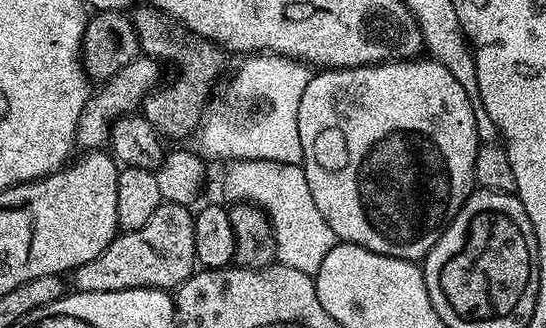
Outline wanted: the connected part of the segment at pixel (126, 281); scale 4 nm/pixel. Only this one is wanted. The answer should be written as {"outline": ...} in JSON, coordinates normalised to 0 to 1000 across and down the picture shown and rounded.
{"outline":[[[299,613],[286,646],[278,646],[264,695],[211,713],[198,756],[190,756],[176,793],[161,793],[161,805],[134,826],[134,881],[154,890],[212,890],[267,872],[273,884],[310,887],[332,872],[357,823],[359,720],[350,631]]]}

